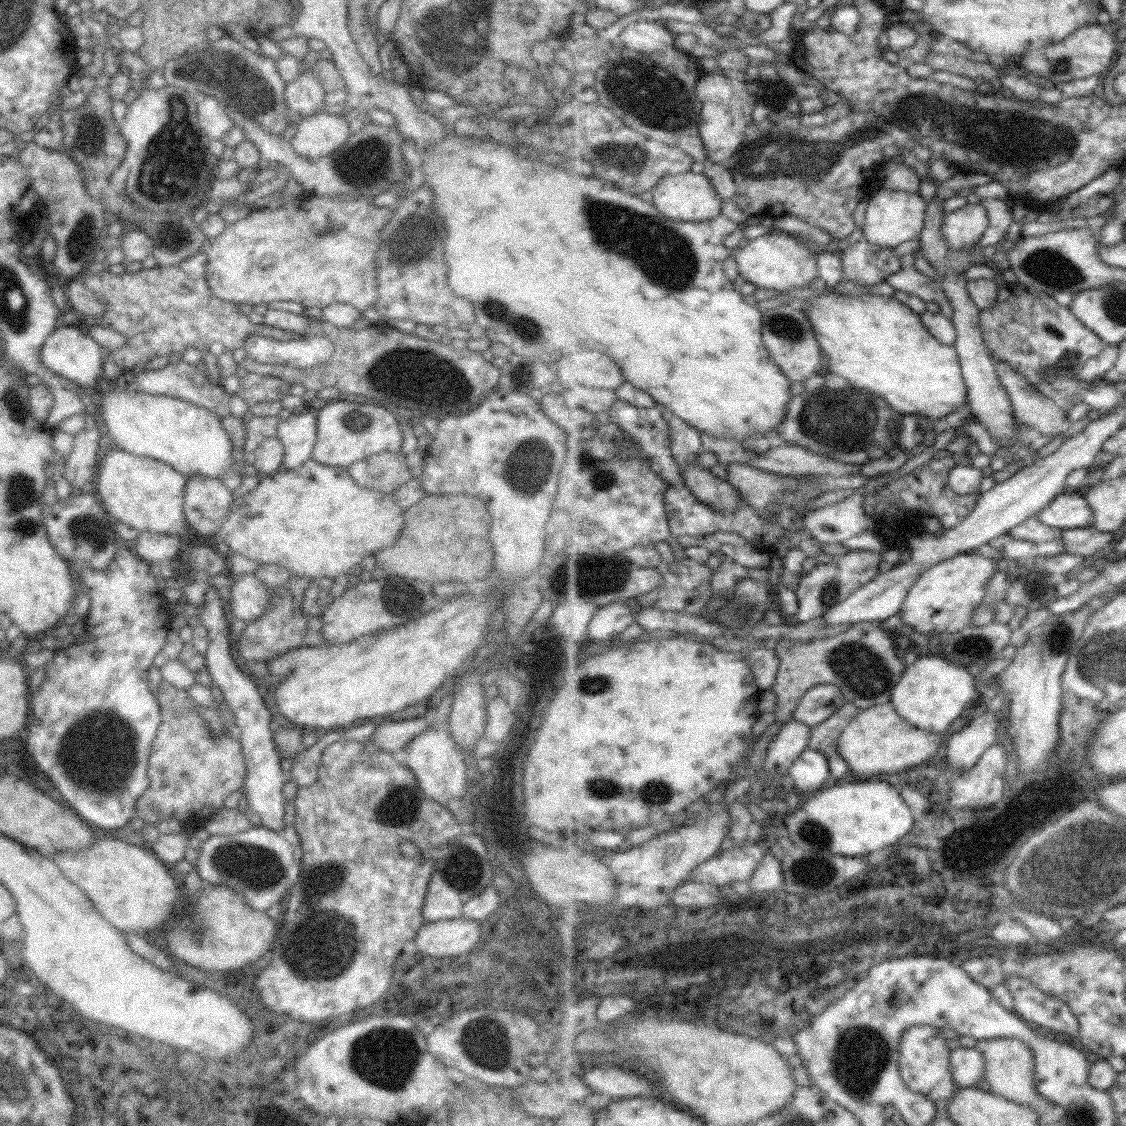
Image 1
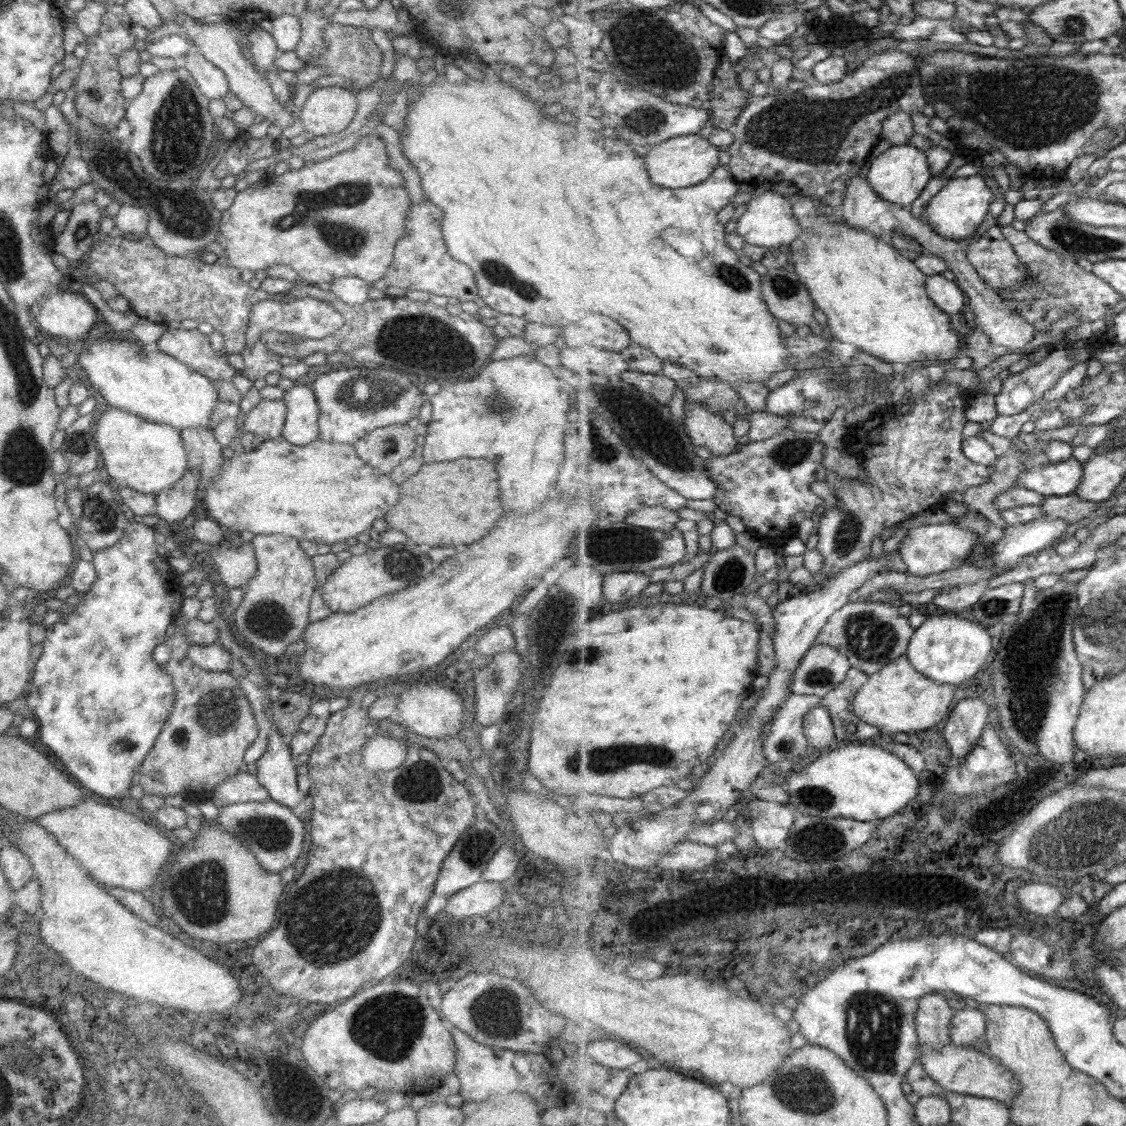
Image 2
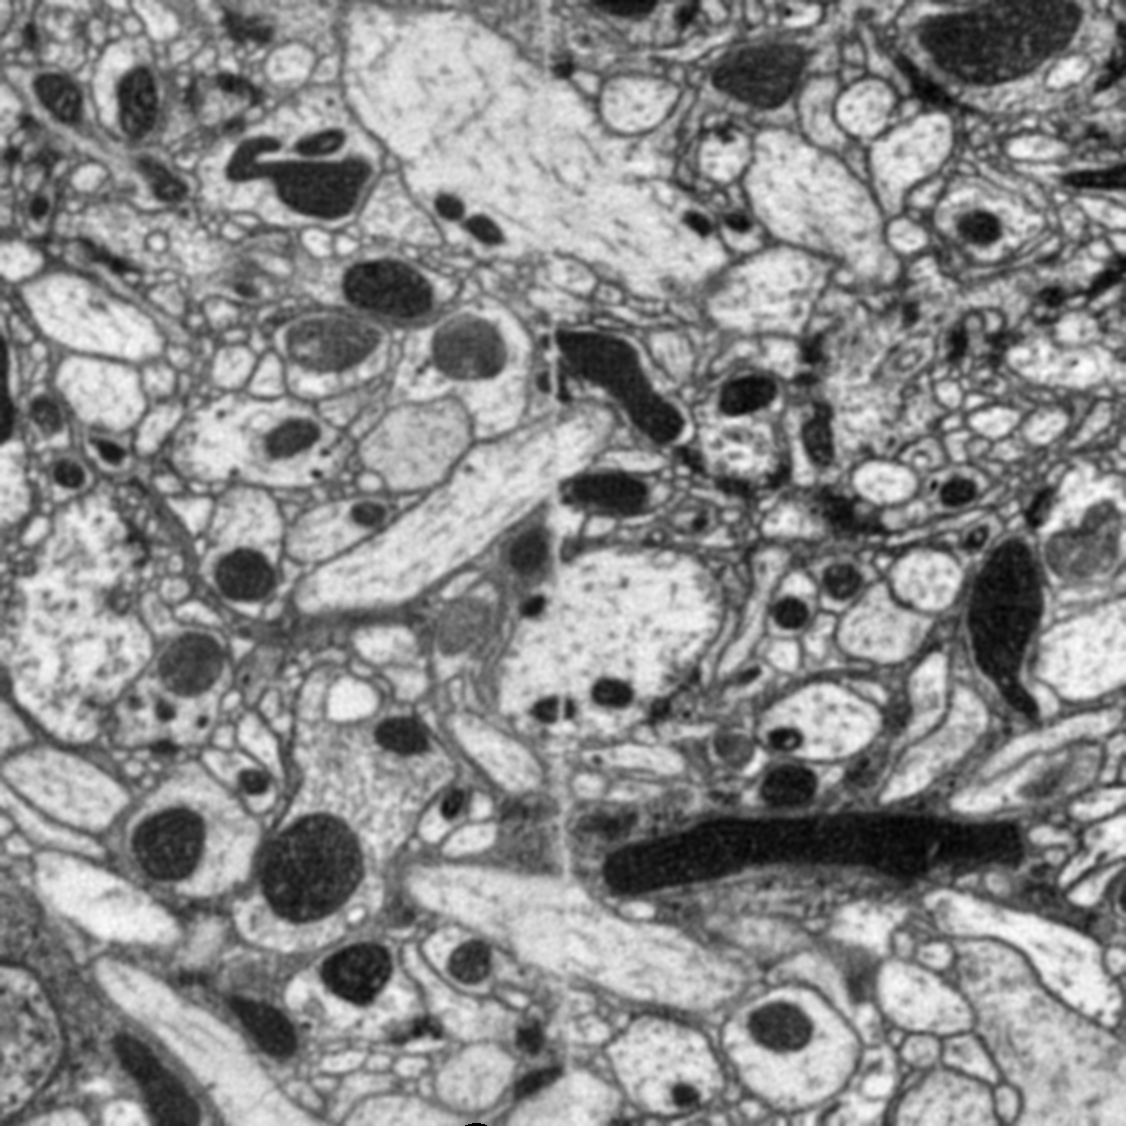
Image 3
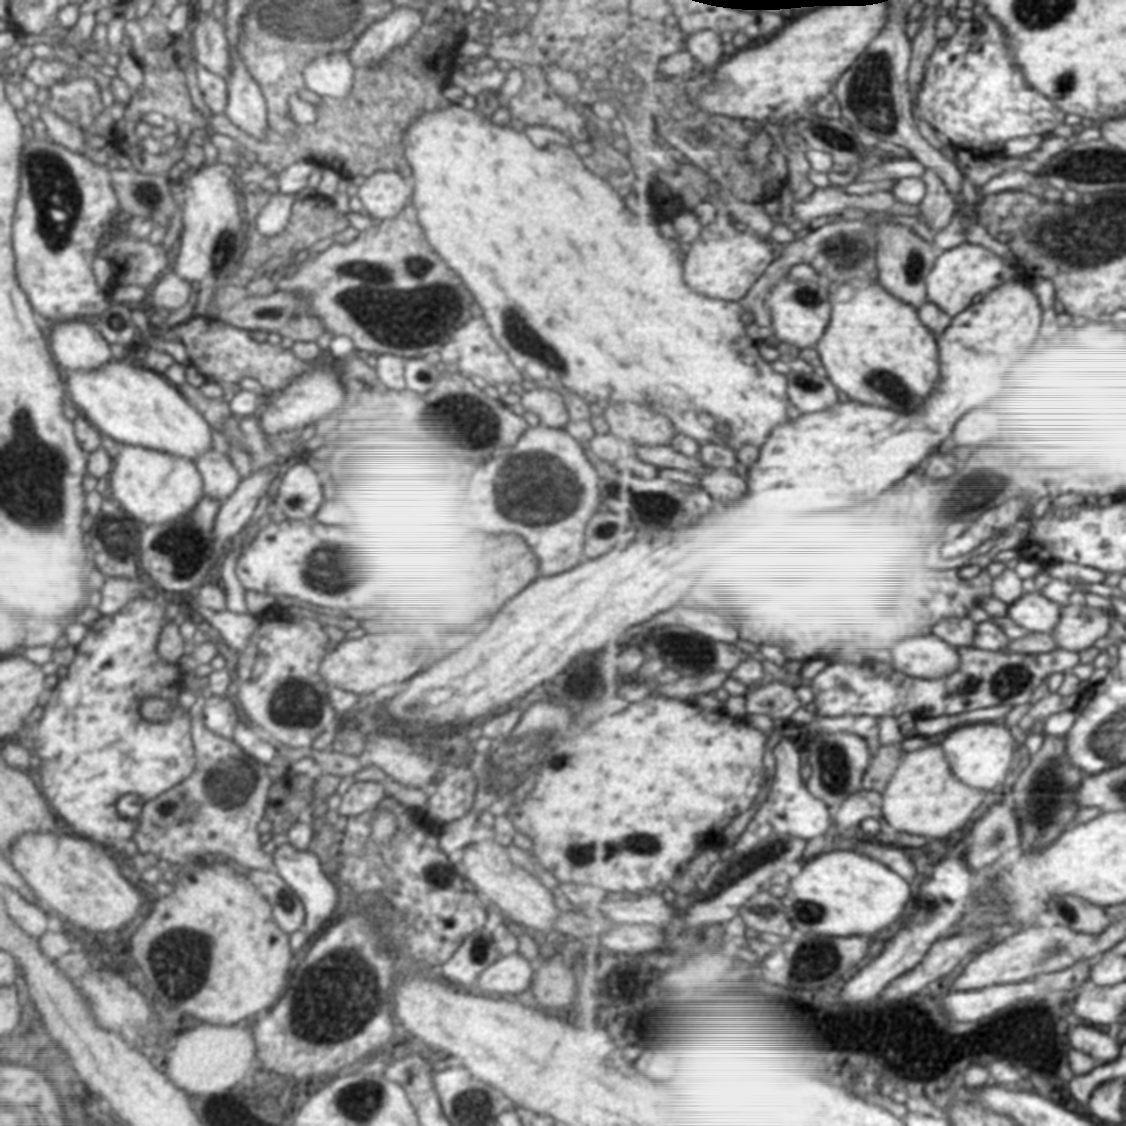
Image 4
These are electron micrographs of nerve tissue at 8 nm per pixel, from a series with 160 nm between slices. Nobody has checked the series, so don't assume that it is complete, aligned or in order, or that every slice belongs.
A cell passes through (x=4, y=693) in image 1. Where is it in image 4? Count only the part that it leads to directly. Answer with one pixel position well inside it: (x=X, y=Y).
(x=2, y=694)

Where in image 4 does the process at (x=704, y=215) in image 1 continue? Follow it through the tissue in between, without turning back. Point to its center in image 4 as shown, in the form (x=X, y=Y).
(x=724, y=263)

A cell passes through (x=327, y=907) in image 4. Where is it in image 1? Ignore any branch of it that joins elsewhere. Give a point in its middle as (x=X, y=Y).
(x=264, y=774)

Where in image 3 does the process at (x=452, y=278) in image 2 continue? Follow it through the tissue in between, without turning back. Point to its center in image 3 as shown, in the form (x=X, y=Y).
(x=387, y=214)

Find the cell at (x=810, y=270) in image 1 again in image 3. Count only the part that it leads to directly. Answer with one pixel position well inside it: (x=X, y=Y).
(x=726, y=154)

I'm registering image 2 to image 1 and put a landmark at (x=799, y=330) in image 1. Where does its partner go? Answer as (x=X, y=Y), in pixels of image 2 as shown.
(x=808, y=296)

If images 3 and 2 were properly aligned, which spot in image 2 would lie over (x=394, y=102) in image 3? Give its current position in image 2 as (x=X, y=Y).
(x=429, y=154)

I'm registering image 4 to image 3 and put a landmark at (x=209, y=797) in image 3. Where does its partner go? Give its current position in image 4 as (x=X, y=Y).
(x=240, y=917)

